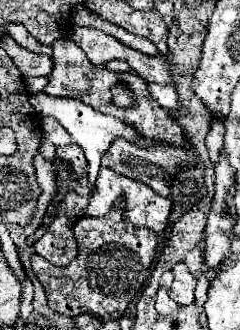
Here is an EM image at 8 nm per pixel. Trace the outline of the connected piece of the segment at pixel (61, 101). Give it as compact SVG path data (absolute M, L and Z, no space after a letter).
M39 92L39 94L33 94L31 96L31 106L35 106L35 110L41 114L41 116L53 116L67 132L69 136L73 138L75 144L79 144L85 152L85 158L89 162L89 182L93 184L95 178L97 178L97 172L101 168L101 156L107 152L107 148L117 140L117 138L125 138L129 142L137 142L139 134L135 134L135 130L131 132L131 128L127 130L127 124L119 122L115 116L107 116L107 114L101 114L97 110L93 110L91 106L79 102L79 100L73 100L73 98L55 98L55 96L49 96L45 92Z

